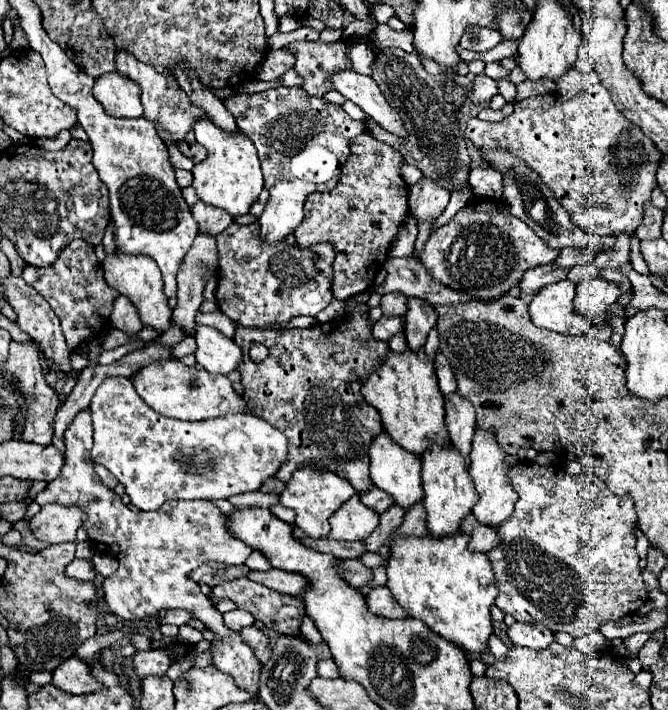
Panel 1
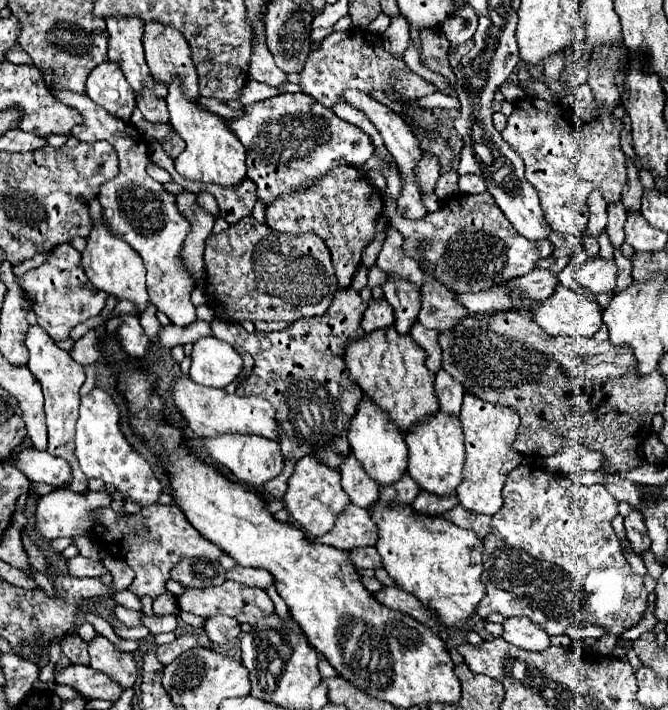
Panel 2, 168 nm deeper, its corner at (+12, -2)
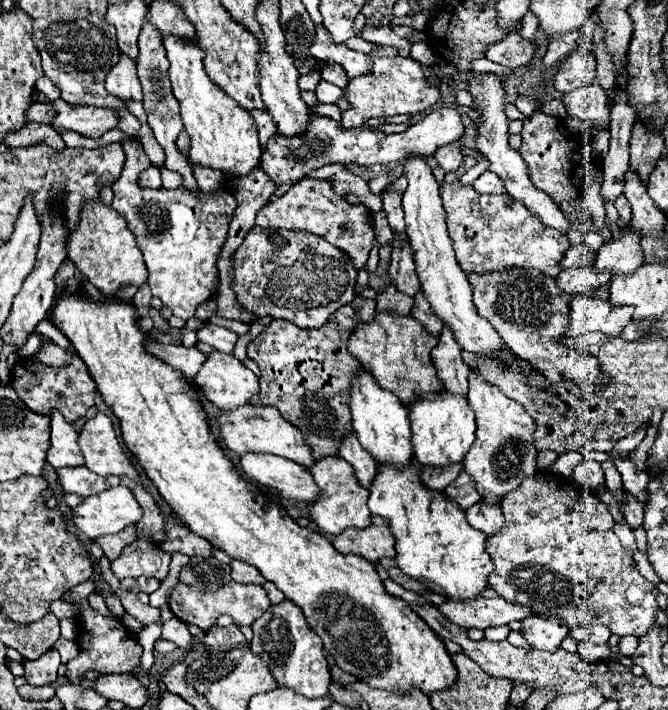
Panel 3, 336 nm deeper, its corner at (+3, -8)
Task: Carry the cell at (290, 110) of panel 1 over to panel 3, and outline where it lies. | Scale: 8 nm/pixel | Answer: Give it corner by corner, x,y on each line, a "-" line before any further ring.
435,108
429,112
423,120
417,124
409,126
407,132
401,134
385,134
381,130
369,130
369,128
351,128
345,130
339,122
333,122
327,116
313,116
311,114
311,124
305,134
295,136
295,138
285,138
281,134
275,134
267,148
263,148
261,156
261,168
277,182
289,182
289,180
301,180
307,172
313,168
321,168
327,164
389,164
395,160
409,158
413,154
425,154
431,156
437,148
451,144
459,140
465,134
465,124
461,114
455,108

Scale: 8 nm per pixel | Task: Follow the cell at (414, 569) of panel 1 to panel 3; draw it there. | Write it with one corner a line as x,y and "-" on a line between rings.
411,460
409,468
377,468
377,480
373,480
373,488
369,488
369,510
371,514
379,514
389,520
389,528
397,540
397,566
411,578
429,586
431,592
439,592
451,600
471,600
477,598
487,588
487,576
493,572
493,560
485,550
487,536
481,530
475,530
465,520
465,512
453,504
445,496
445,492
429,492
421,480
417,480
417,472
421,472
419,464

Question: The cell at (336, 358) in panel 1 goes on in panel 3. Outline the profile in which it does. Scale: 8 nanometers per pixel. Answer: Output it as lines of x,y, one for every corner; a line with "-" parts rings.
355,296
351,304
345,304
345,308
339,308
337,312
333,312
333,316
321,328
305,330
287,320
273,320
265,328
265,332
261,332
247,348
247,356
253,362
257,362
261,370
261,376
259,376
261,392
251,398
251,404
253,406
275,406
287,422
291,422
303,432
317,460
321,460
321,456
335,456
339,450
337,444
341,442
341,436
353,430
351,412
349,412
349,386
351,386
351,380
355,378
357,366
361,364
357,358
349,354
347,340
351,332
355,330
357,322
369,322
373,320
373,316
375,316
375,300
365,300
365,298

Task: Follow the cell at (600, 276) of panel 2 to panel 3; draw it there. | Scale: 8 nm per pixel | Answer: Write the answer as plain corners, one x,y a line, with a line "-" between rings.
625,224
625,232
619,240
605,242
597,250
595,268
599,272
611,270
613,274
631,274
635,268
643,264
643,252
639,244
639,236
633,232
633,224

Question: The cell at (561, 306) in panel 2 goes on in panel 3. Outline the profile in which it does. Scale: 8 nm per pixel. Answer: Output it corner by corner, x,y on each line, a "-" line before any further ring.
575,296
571,302
571,322
567,336
583,336
587,332
603,332
607,336
619,336
631,322
633,308
613,308
607,300
593,296

